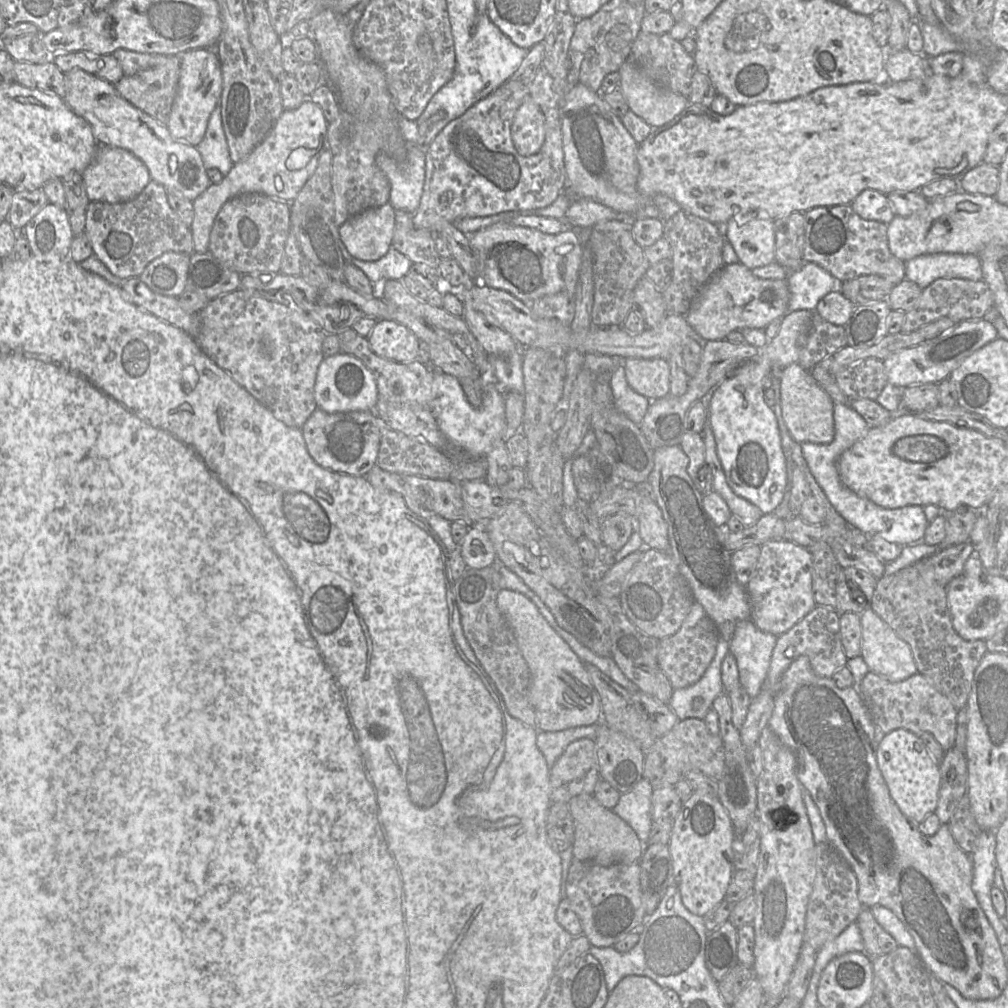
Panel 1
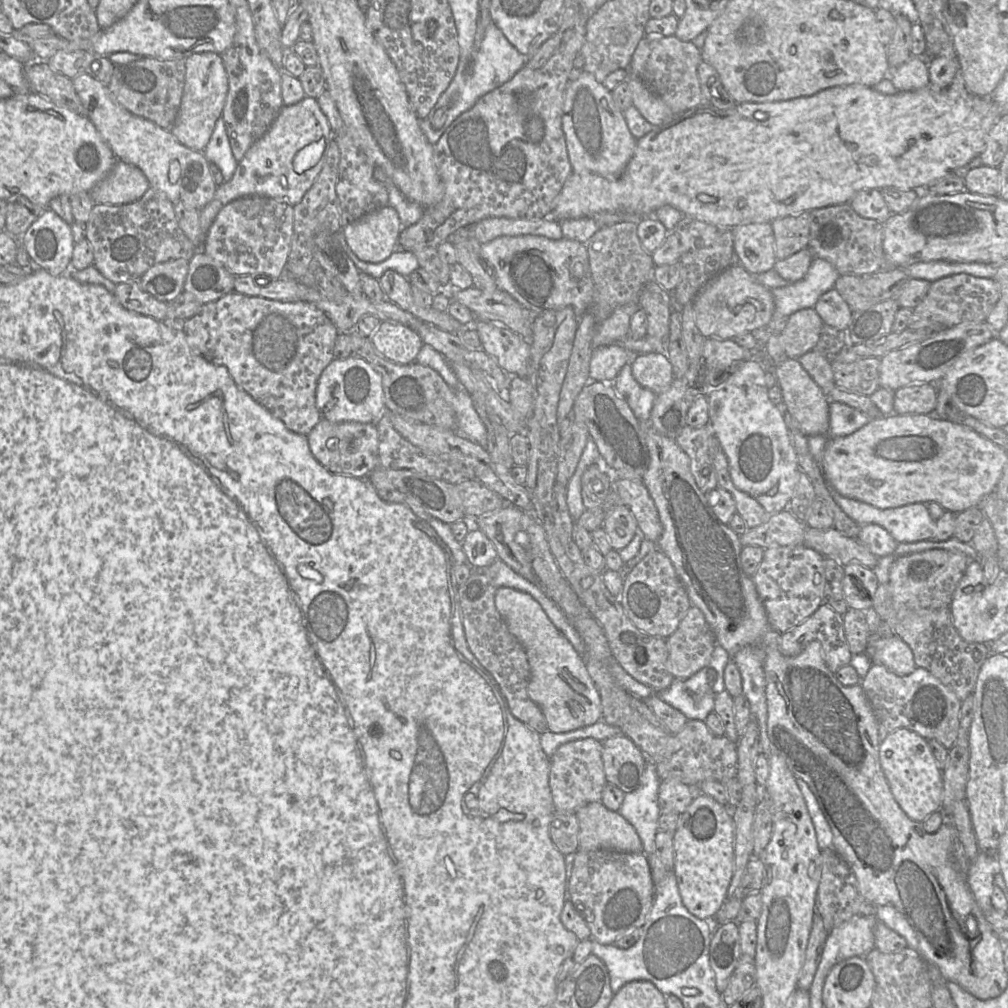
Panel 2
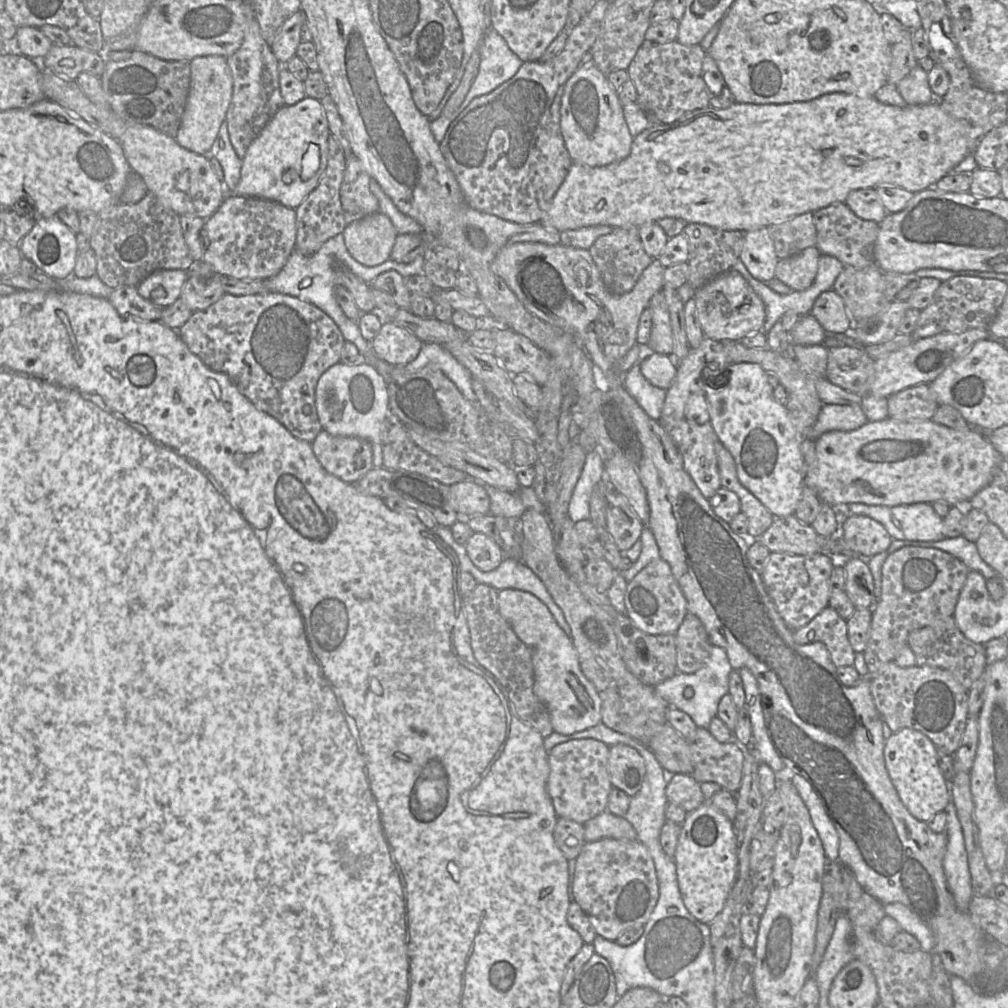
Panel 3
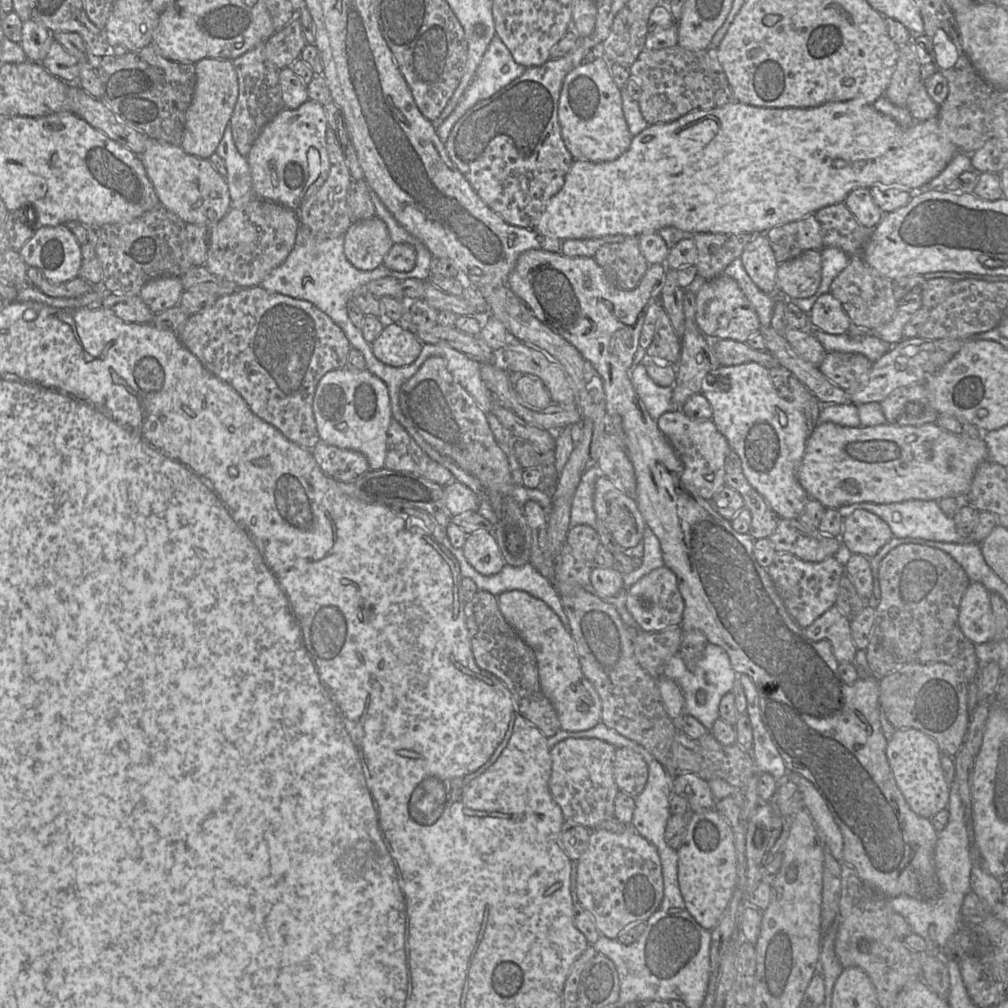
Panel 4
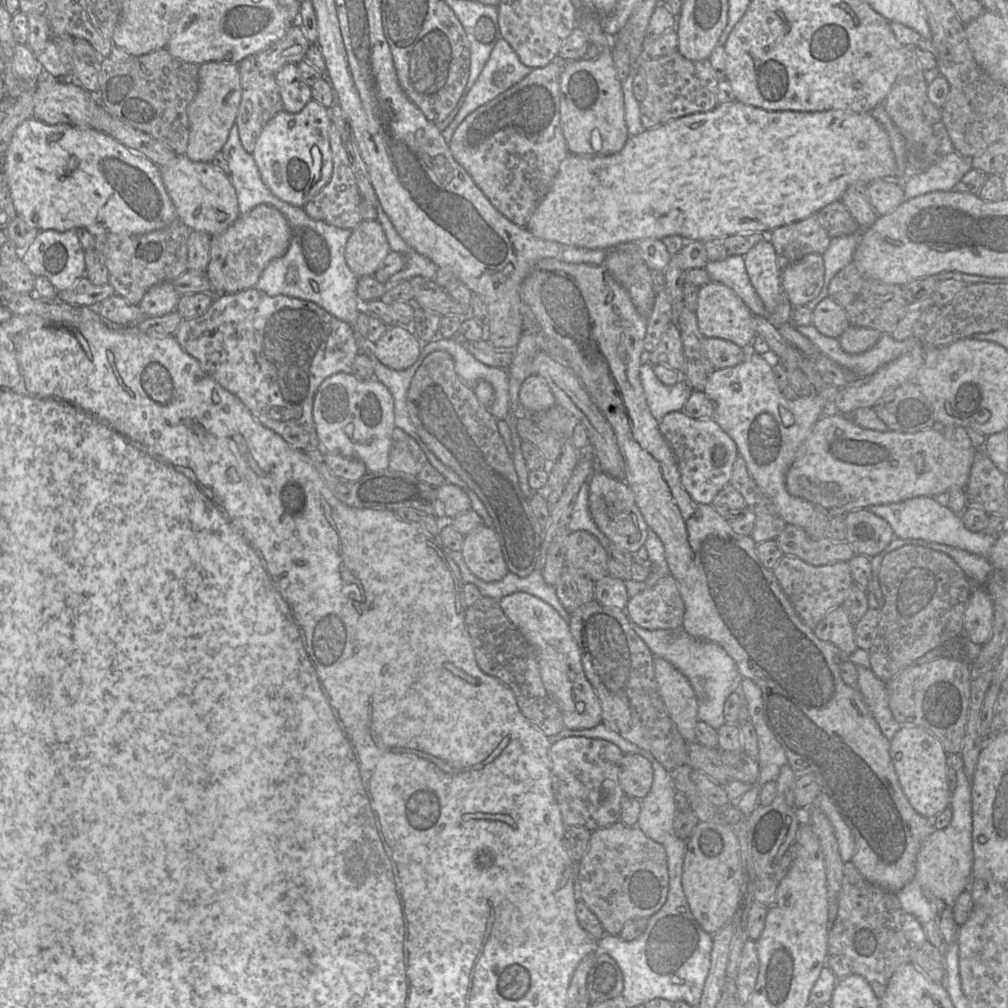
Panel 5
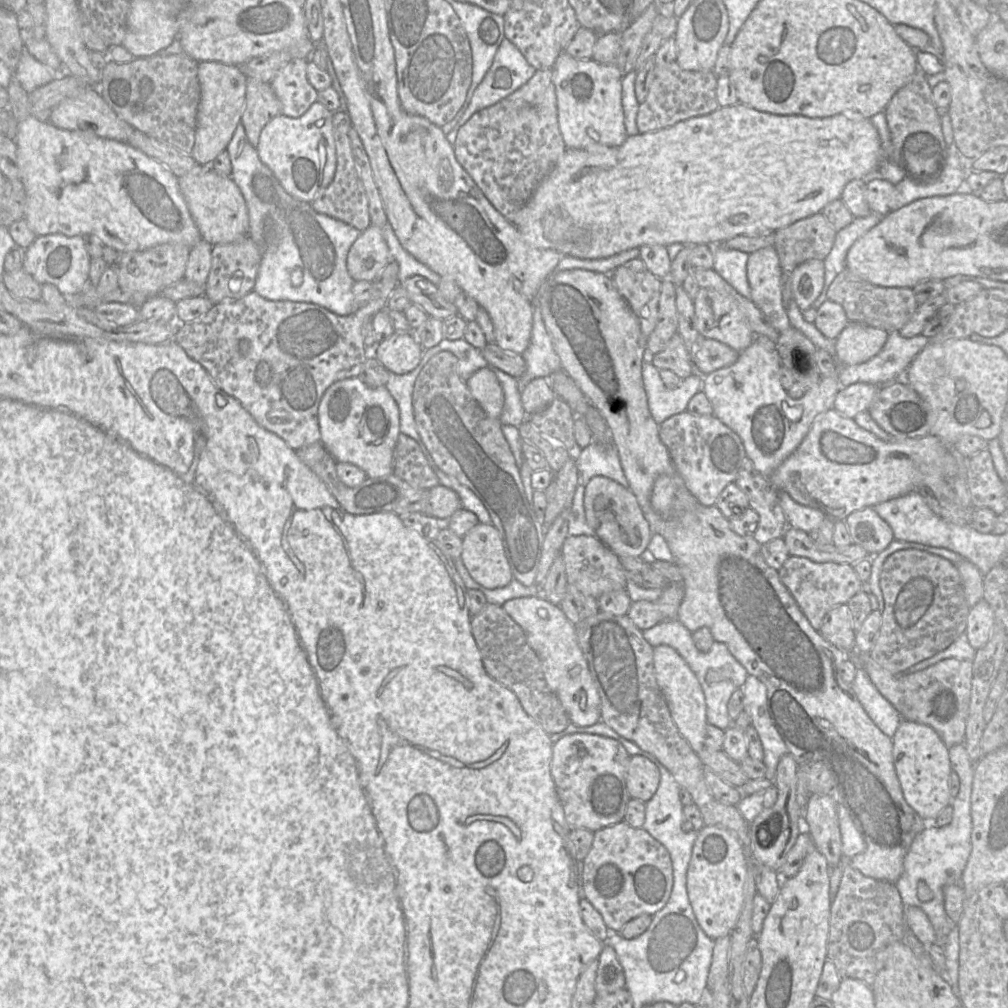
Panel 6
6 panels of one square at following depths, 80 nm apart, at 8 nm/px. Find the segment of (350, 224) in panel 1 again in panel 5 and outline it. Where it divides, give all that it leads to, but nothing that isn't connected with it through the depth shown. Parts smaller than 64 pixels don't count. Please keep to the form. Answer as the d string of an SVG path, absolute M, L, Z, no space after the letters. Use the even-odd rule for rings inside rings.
M363 220L349 237L345 259L358 277L373 276L390 252L390 246L381 224Z

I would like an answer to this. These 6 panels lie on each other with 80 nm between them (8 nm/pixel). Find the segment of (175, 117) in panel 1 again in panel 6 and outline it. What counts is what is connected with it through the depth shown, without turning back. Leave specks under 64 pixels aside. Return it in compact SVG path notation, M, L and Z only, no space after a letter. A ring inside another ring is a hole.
M217 61L198 63L201 97L196 115L195 143L190 155L199 165L211 165L227 149L244 110L246 78L242 68L237 65Z

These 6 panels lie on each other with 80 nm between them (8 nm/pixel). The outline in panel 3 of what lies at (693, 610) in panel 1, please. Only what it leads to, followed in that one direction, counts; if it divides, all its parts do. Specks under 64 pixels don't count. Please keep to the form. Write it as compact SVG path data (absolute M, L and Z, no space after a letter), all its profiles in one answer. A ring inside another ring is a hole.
M687 612L674 635L677 672L692 674L703 667L713 645L700 619Z

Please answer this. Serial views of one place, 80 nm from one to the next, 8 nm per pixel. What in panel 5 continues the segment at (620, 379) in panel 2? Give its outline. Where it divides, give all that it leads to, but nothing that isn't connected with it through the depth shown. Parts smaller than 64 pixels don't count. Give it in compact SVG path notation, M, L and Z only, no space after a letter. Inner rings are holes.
M649 363L642 364L639 375L647 405L659 422L670 412L683 411L693 389L683 378L674 385L663 384L655 375L653 366Z

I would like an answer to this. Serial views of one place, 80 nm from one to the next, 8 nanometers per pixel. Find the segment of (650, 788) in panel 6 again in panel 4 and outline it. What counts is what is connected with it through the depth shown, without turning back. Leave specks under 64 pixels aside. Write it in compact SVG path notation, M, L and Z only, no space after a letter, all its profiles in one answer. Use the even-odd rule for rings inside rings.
M617 748L614 777L619 791L635 799L647 783L648 765L635 751L628 748Z

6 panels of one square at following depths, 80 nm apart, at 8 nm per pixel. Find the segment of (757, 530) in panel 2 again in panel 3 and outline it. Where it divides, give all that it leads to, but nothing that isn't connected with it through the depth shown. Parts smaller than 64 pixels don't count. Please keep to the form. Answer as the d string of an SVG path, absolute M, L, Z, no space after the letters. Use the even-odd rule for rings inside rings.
M794 515L775 517L757 540L770 552L812 555L824 552L824 538L811 525L801 523Z

